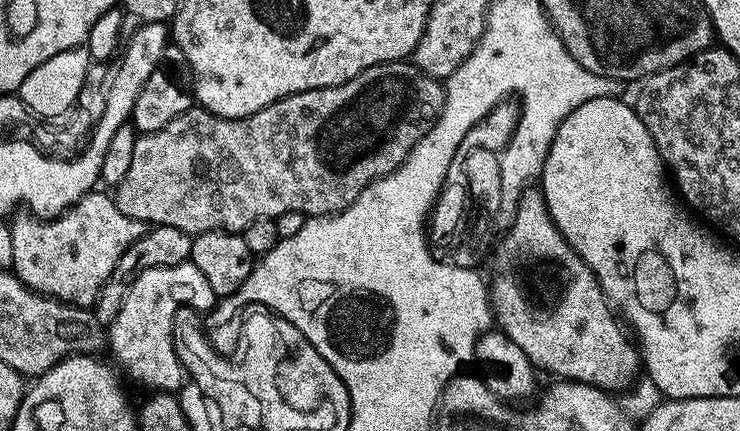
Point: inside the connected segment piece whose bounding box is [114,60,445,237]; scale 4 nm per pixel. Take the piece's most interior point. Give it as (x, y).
(315, 151)

